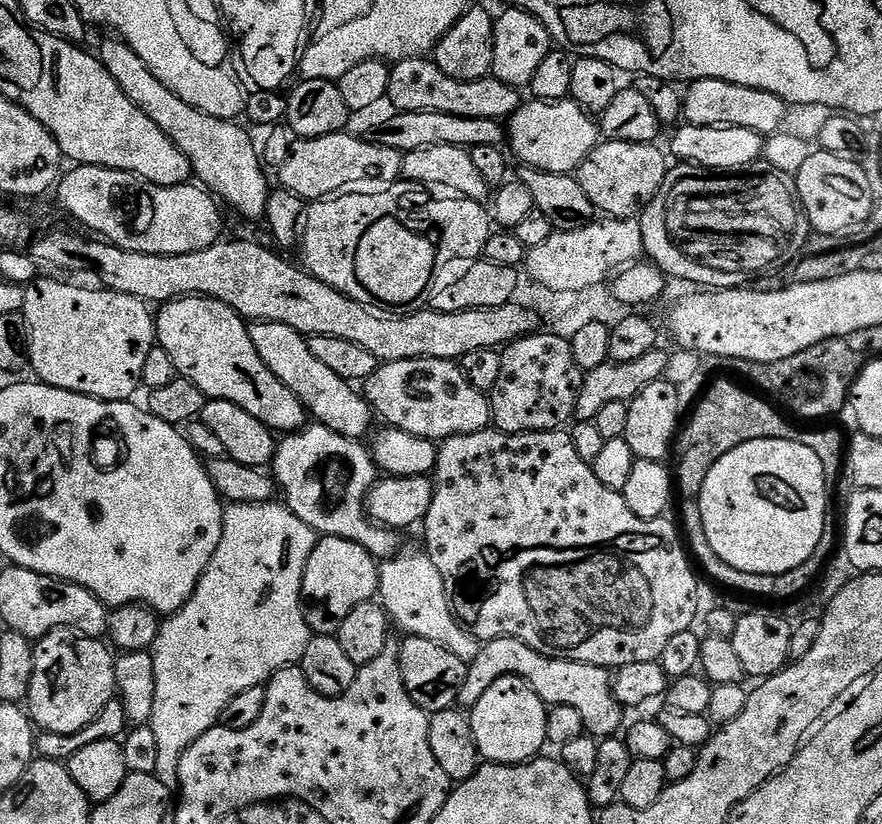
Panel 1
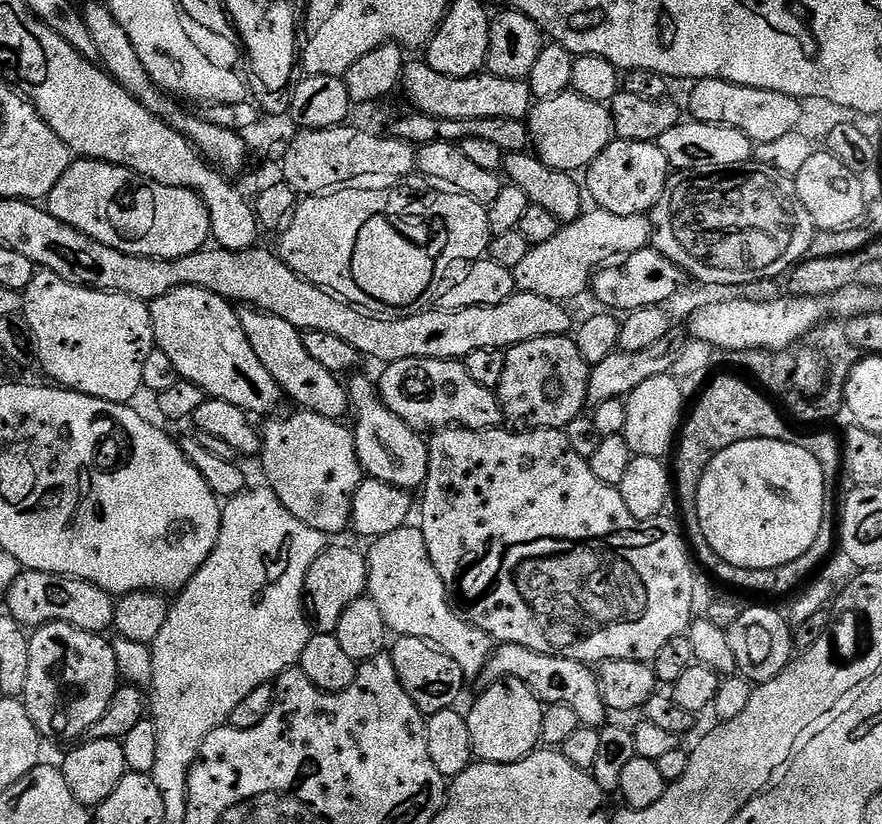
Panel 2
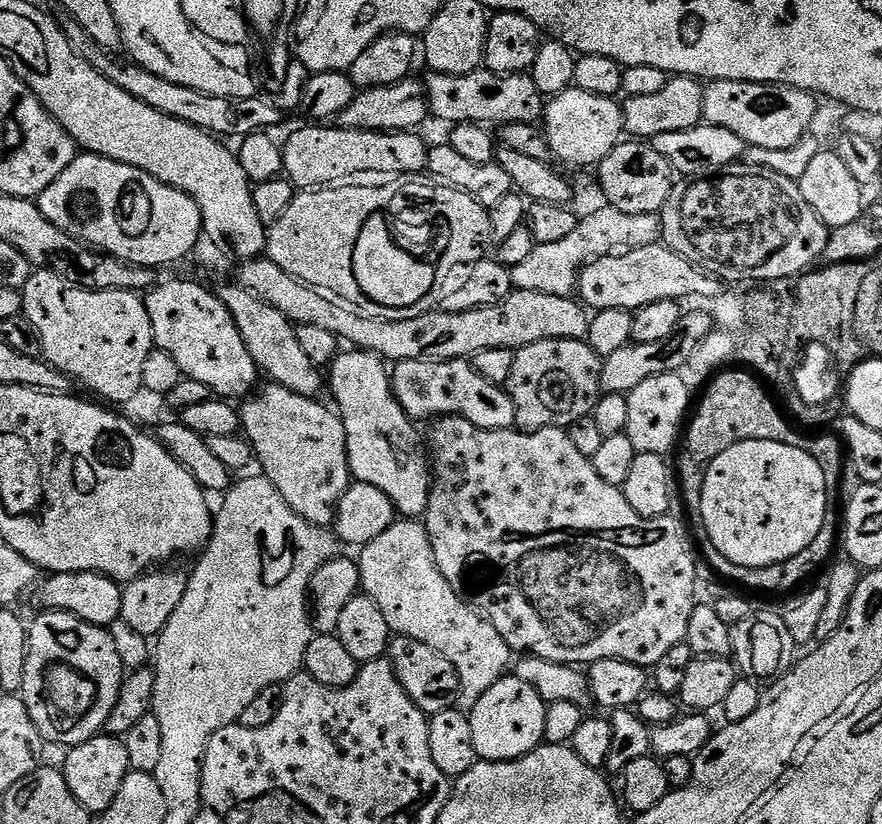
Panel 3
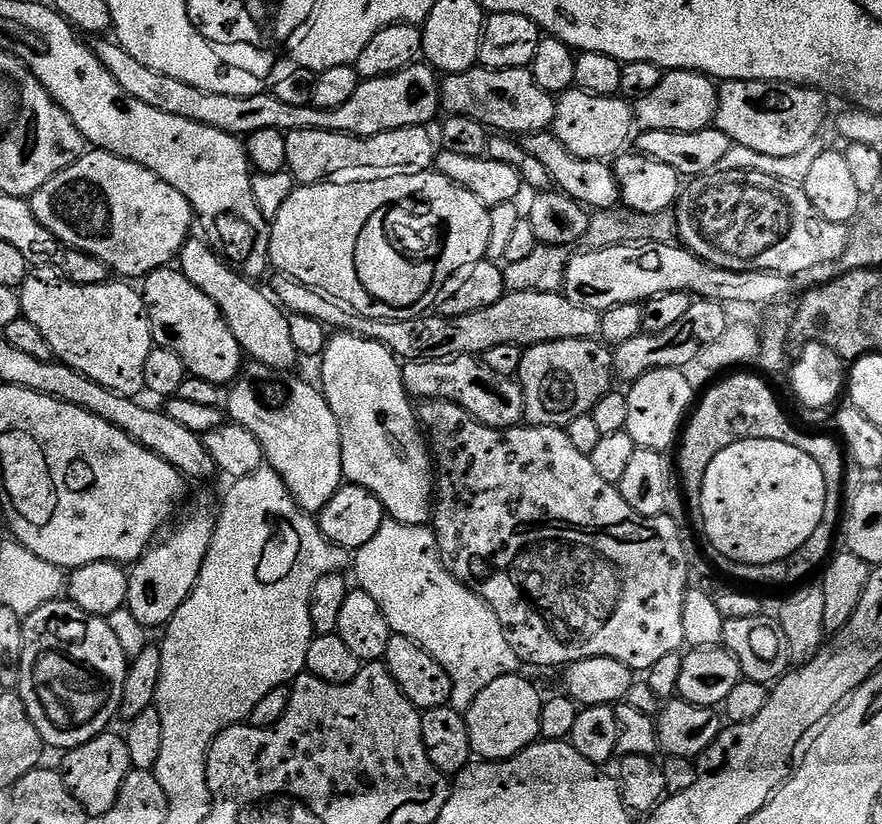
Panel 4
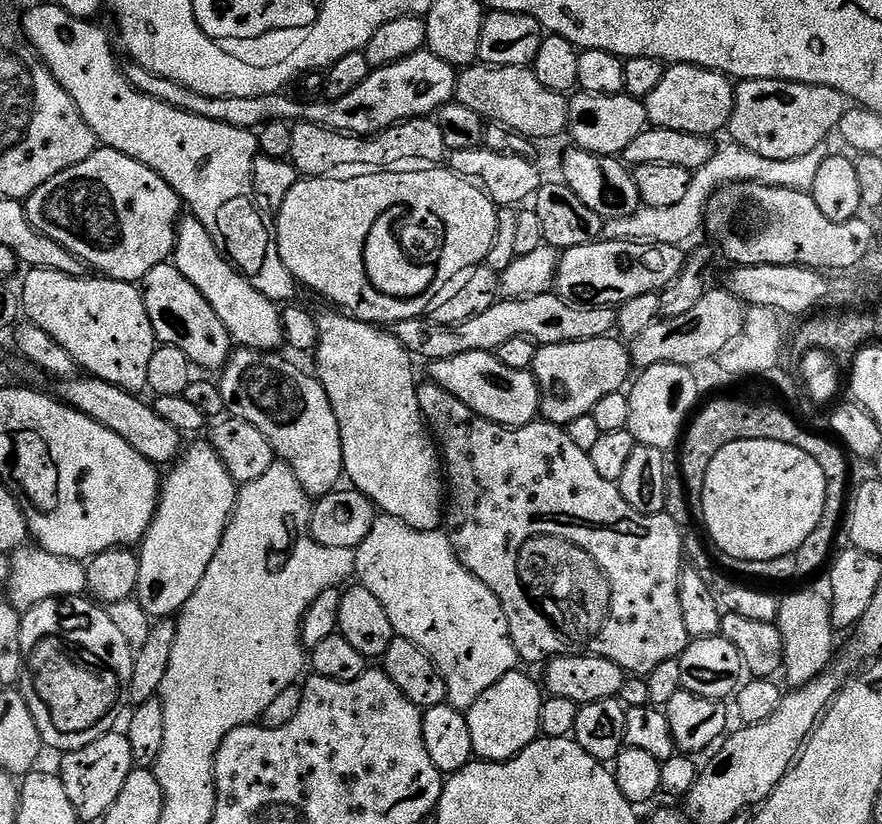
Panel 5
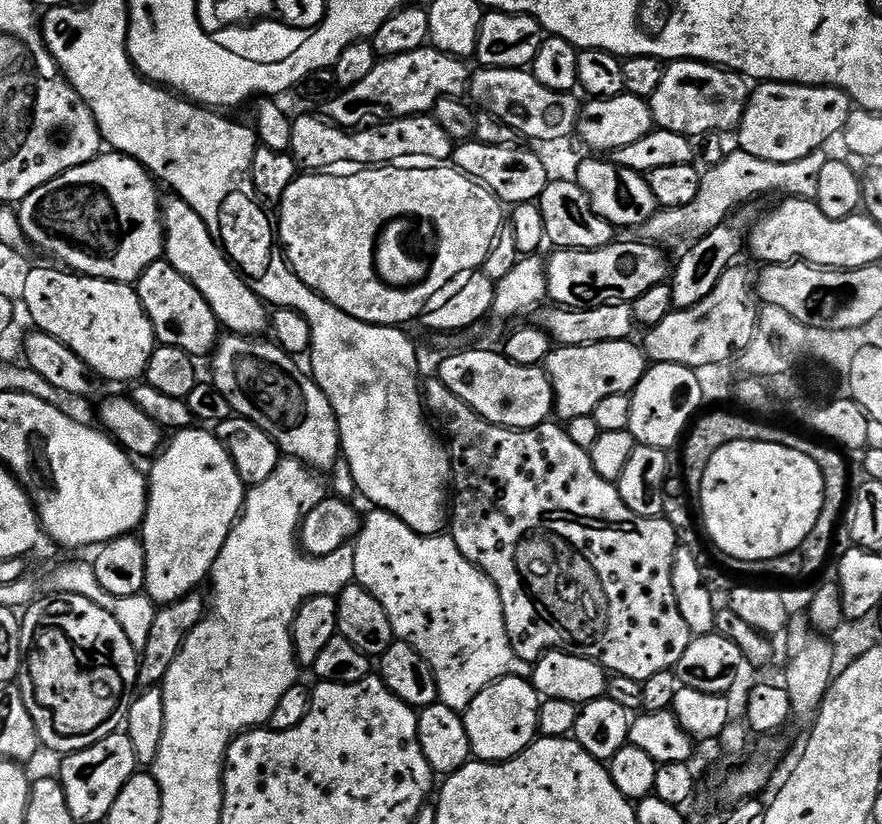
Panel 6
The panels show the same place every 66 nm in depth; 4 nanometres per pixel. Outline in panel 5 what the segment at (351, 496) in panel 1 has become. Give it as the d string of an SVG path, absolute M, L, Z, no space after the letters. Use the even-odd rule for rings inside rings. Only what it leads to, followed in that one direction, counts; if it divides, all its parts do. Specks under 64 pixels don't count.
M237 347L229 355L228 363L224 365L219 376L220 393L227 415L250 422L250 426L258 426L258 430L266 434L270 446L276 452L277 461L288 464L290 470L294 470L298 482L302 482L309 497L319 498L328 492L337 491L341 483L339 480L344 476L342 434L338 426L338 418L334 414L334 406L330 406L330 398L326 398L326 390L311 371L303 372L298 365L283 360L276 352Z

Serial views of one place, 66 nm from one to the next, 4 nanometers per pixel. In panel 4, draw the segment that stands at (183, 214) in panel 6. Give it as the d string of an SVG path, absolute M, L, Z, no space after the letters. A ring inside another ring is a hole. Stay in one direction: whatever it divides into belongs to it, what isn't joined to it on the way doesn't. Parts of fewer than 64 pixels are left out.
M188 239L180 251L179 271L216 303L234 338L238 338L245 357L251 358L257 364L277 368L279 372L295 369L298 353L294 350L294 342L290 338L290 322L285 309L267 291L264 293L259 288L259 283L240 275L227 260L217 255L207 239L196 239Z

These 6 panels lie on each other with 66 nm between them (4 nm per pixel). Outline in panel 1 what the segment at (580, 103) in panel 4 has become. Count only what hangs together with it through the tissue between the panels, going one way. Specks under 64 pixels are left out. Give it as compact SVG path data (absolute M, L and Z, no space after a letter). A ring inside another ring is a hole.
M535 98L521 103L506 124L506 136L512 140L510 152L521 160L525 168L536 168L550 174L566 175L575 173L596 145L601 143L602 133L597 121L572 101L538 100Z

